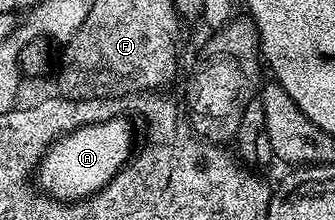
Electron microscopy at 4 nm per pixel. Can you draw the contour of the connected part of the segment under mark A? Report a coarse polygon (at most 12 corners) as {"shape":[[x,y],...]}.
{"shape":[[120,117],[62,134],[39,160],[53,199],[100,191],[133,155]]}

